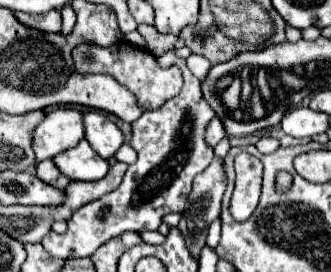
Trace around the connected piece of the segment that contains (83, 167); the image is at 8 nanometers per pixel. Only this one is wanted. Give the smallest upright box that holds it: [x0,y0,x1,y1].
[53,141,111,181]

